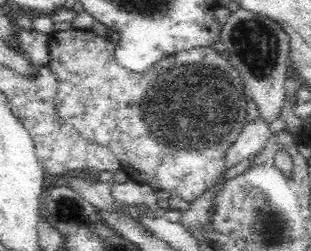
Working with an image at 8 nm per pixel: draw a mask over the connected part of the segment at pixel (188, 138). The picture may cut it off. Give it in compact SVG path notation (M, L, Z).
M71 27L68 30L49 34L48 48L49 60L47 65L50 68L50 72L56 76L54 106L58 116L72 126L72 128L76 129L84 139L106 147L114 156L118 157L118 160L121 162L121 168L130 180L141 185L148 185L148 187L155 191L166 190L166 192L170 192L173 196L179 196L187 201L193 201L201 197L208 188L214 186L219 180L219 177L227 166L228 149L231 148L232 143L236 140L238 133L242 130L242 126L244 126L244 122L247 120L245 111L246 101L243 94L245 83L239 72L222 53L211 47L185 50L155 62L144 72L133 73L128 69L122 68L116 62L115 44L111 43L108 38L96 34L91 29L78 30Z

